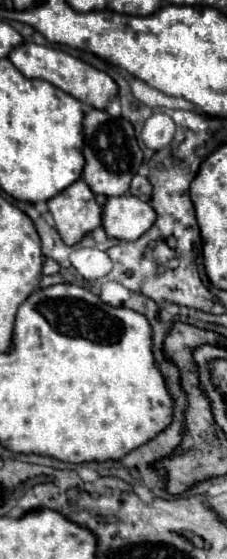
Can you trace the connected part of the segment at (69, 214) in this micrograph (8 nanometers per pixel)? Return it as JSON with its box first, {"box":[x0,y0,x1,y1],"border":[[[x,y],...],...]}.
{"box":[47,181,101,245],"border":[[[75,181],[63,193],[47,201],[57,231],[65,245],[75,245],[101,225],[101,207],[85,181]]]}

